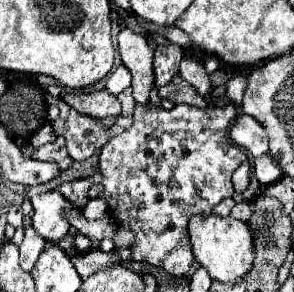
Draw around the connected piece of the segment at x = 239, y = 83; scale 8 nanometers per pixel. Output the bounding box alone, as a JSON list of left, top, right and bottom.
[227,76,247,108]

